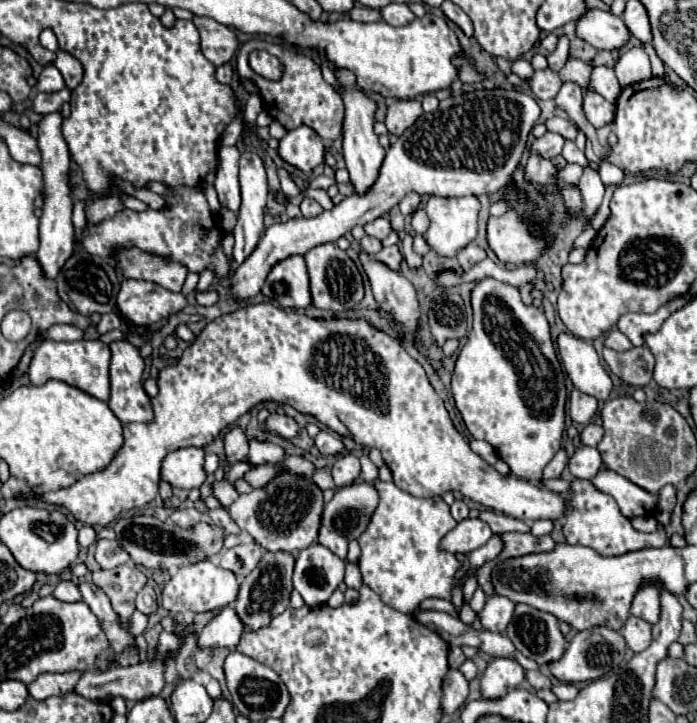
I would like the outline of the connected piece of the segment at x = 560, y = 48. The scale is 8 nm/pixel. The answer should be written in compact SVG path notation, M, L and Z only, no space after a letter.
M560 36L556 50L550 56L546 56L546 60L548 60L548 68L554 70L554 72L558 72L566 64L566 60L568 60L568 40L566 40L566 36Z

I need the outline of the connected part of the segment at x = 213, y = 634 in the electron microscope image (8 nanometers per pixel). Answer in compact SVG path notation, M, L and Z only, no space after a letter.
M232 606L222 608L200 632L198 644L200 648L212 648L212 646L222 646L228 650L234 650L246 632L246 626L238 618L236 610Z

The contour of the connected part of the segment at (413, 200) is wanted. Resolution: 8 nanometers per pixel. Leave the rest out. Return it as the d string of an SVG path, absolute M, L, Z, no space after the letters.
M410 192L410 194L406 194L406 196L402 198L402 202L400 202L398 206L400 206L402 214L404 214L404 216L408 216L408 214L412 214L412 212L418 208L418 204L420 204L420 194Z

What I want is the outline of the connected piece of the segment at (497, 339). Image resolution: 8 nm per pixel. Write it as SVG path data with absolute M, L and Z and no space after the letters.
M484 278L476 282L470 298L474 324L472 332L468 334L466 346L458 354L452 374L452 396L456 408L462 414L462 420L472 438L492 444L498 456L510 466L510 472L514 476L528 482L538 482L548 460L552 460L552 456L560 450L566 406L564 374L554 352L548 320L540 308L526 306L520 300L518 288L498 282L494 278Z

